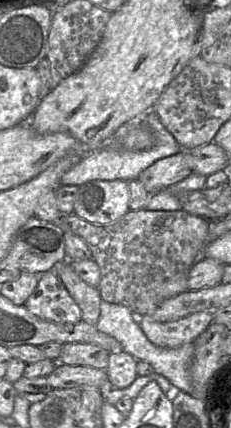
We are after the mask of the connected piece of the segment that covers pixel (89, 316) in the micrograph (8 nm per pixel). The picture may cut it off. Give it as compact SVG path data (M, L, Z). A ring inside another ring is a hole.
M68 259L56 263L53 271L80 307L82 321L96 325L100 316L102 301L98 288L83 281L73 270Z

